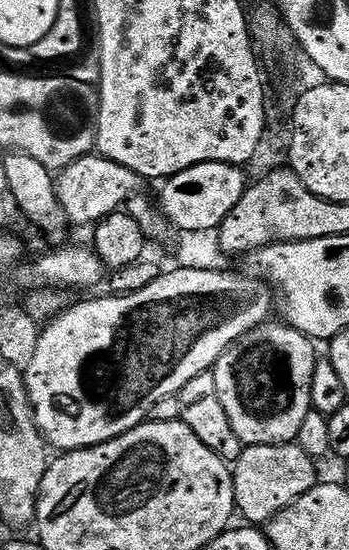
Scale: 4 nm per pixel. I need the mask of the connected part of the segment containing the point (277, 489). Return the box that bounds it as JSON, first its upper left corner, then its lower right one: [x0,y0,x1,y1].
[233,444,318,524]

